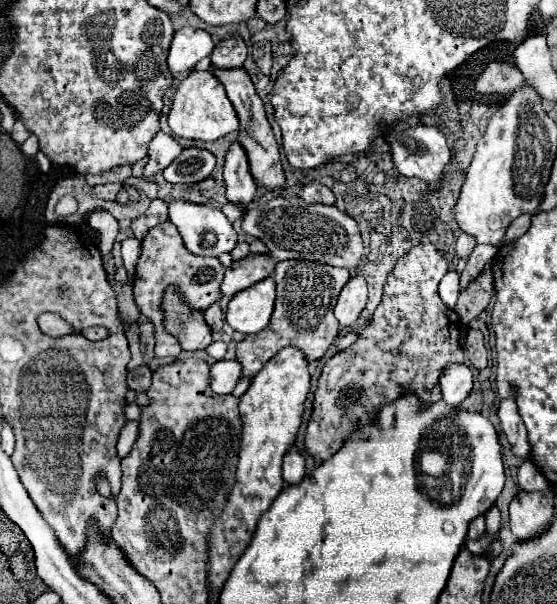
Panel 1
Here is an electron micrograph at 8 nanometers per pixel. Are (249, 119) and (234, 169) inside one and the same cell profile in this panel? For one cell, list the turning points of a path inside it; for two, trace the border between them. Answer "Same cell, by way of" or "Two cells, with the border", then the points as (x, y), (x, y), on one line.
Two cells, with the border (237, 141), (245, 149), (251, 174), (258, 185)

